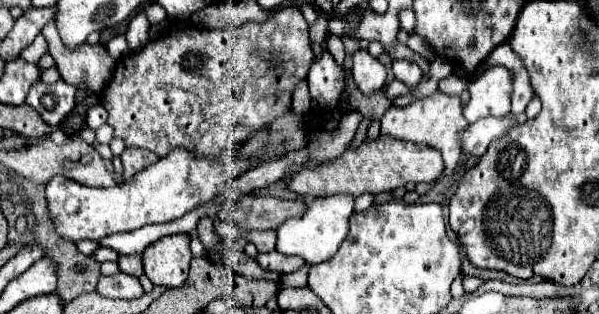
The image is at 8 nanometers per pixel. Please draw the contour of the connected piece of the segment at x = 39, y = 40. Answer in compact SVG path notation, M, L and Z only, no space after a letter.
M38 35L38 37L22 51L20 57L22 57L24 61L28 61L28 63L36 63L36 61L40 61L40 57L46 55L46 53L48 53L48 45L46 45L44 37Z

